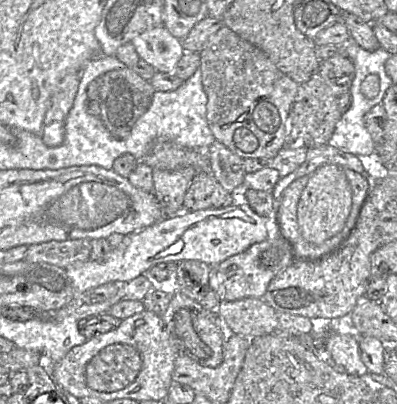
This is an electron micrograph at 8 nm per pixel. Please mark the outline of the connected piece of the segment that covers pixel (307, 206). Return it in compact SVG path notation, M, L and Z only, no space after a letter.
M325 165L314 171L305 186L297 207L297 220L302 237L309 243L321 244L344 227L351 210L351 188L344 169Z

